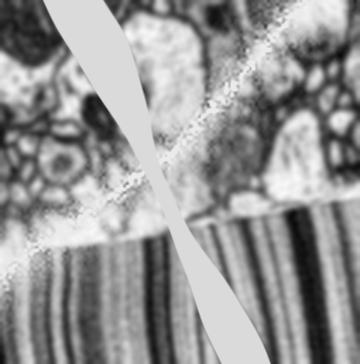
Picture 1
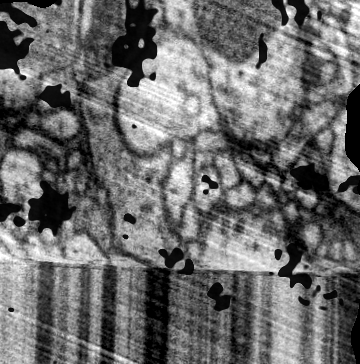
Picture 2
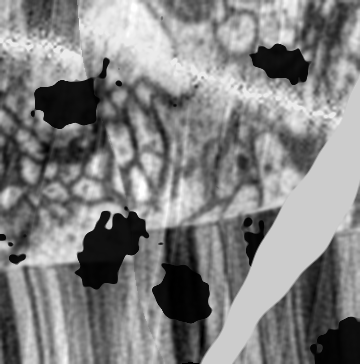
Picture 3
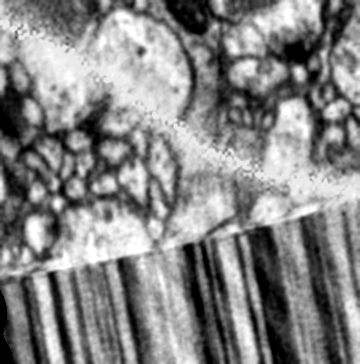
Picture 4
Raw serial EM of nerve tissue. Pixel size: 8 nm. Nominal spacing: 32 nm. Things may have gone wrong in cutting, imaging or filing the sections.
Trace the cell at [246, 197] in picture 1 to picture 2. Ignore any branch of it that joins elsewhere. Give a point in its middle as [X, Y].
[80, 251]

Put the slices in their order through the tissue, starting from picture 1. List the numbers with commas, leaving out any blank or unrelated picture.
1, 4, 2, 3

